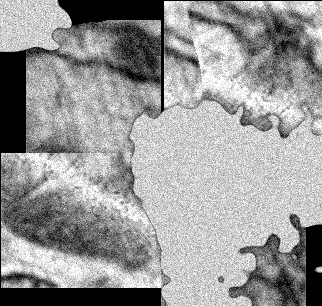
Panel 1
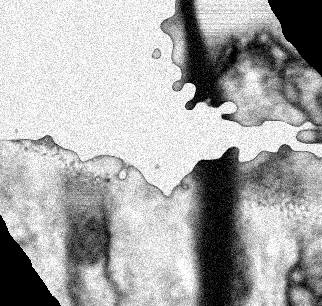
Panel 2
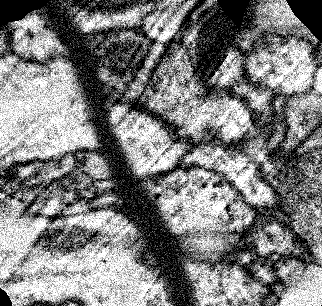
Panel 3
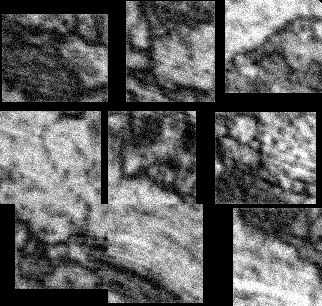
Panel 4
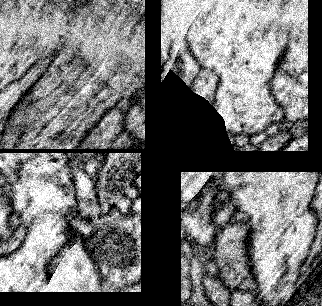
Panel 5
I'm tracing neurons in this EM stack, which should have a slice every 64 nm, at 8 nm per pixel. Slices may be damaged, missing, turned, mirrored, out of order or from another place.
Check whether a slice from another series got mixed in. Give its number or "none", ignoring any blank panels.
4

